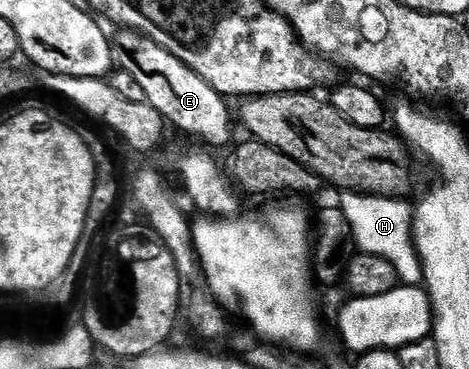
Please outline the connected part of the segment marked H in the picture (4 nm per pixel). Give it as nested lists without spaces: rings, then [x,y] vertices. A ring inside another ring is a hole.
[[[346,192],[341,196],[343,197],[340,199],[342,215],[350,225],[350,233],[356,237],[356,242],[358,238],[357,249],[361,253],[386,258],[399,268],[419,265],[418,251],[414,249],[412,237],[411,207],[406,207],[397,197],[384,198],[357,192]]]

